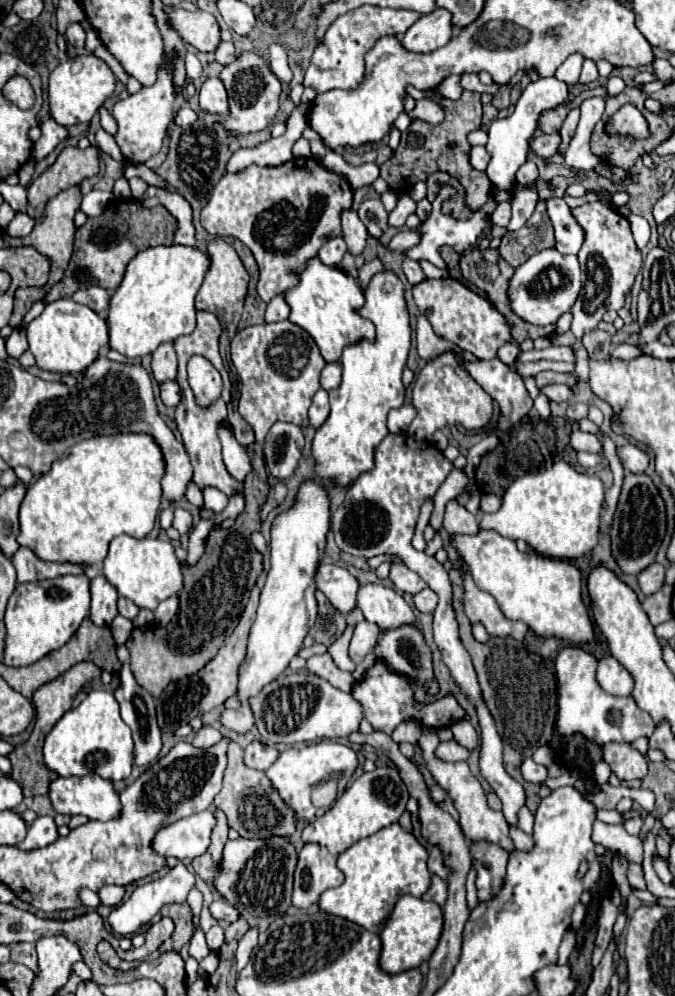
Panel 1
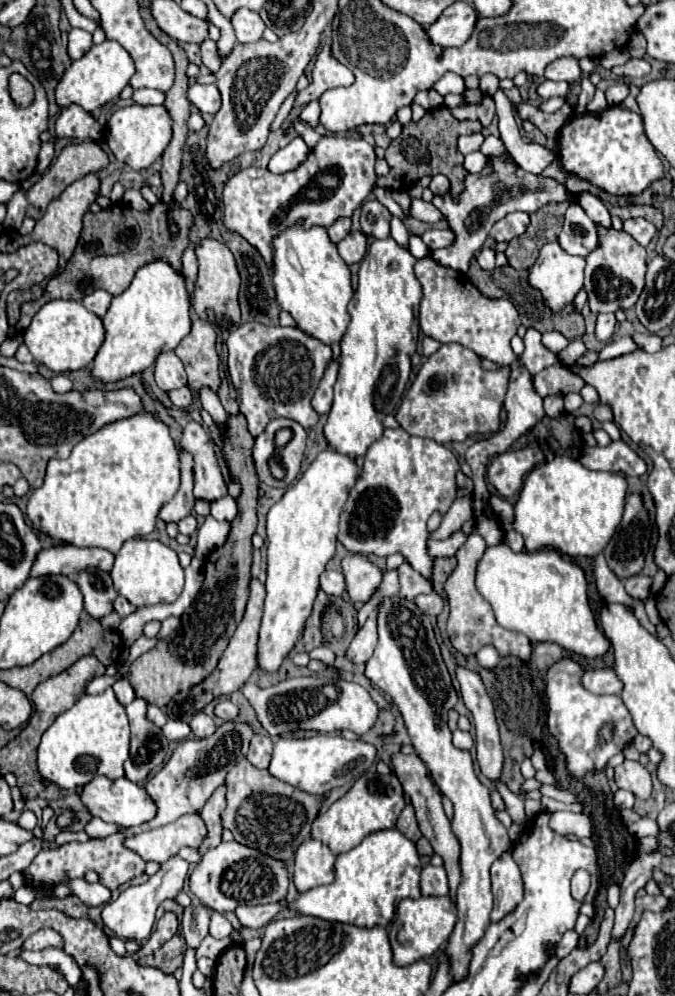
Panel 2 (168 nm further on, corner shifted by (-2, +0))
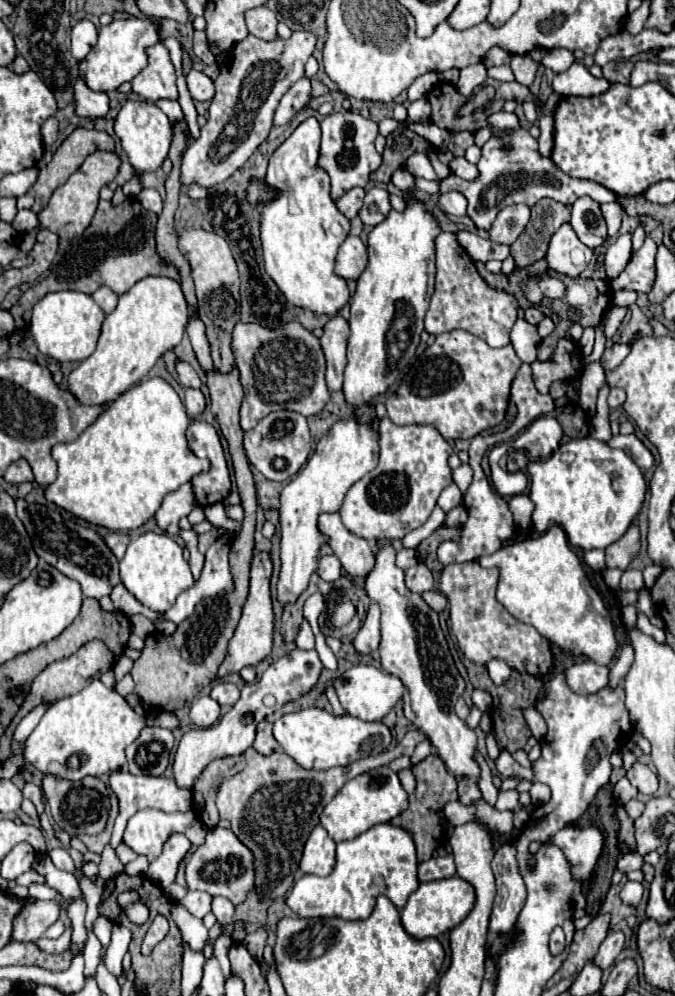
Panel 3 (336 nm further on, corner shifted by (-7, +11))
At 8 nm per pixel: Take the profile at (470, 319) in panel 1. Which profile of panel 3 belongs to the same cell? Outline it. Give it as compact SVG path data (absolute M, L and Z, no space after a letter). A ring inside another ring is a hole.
M440 232L434 244L436 244L436 264L440 264L440 268L436 272L436 290L430 298L430 308L424 320L426 332L442 334L462 328L482 338L492 348L508 346L510 344L508 336L518 318L520 308L516 298L510 292L500 292L484 284L484 278L476 272L474 260L456 242L456 236L452 232Z

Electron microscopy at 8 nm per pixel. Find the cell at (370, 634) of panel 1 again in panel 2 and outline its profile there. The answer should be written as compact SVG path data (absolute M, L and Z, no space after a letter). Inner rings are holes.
M371 615L365 625L357 631L357 635L353 637L349 649L347 649L347 659L353 663L367 663L369 657L373 655L377 643L377 623L375 623L375 615Z

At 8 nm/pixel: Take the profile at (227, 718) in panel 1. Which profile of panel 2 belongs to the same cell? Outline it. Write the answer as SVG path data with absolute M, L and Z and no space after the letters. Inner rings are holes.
M223 699L215 705L215 715L221 717L223 721L235 721L239 715L239 709L229 699Z

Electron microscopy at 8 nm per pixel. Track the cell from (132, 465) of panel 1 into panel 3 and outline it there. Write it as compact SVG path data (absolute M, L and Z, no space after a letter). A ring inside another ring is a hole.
M162 378L142 380L124 392L118 400L108 404L108 408L90 424L74 442L56 444L52 448L52 458L58 464L58 478L44 488L44 498L62 510L108 530L136 530L154 518L168 492L174 492L184 482L192 480L202 470L208 470L208 460L196 458L186 444L188 414L170 384Z

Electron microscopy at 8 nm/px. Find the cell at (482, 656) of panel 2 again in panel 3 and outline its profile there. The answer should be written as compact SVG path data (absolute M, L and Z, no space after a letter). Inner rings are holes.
M492 658L492 660L486 664L486 670L488 670L490 678L494 680L494 684L502 684L502 682L508 680L508 676L510 676L510 666L508 666L504 660Z

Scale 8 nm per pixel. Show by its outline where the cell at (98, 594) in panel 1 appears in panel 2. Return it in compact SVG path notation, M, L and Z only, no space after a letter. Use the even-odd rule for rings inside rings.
M101 569L79 571L75 583L83 593L83 607L91 617L101 619L113 611L113 601L117 597L117 591L107 571Z

